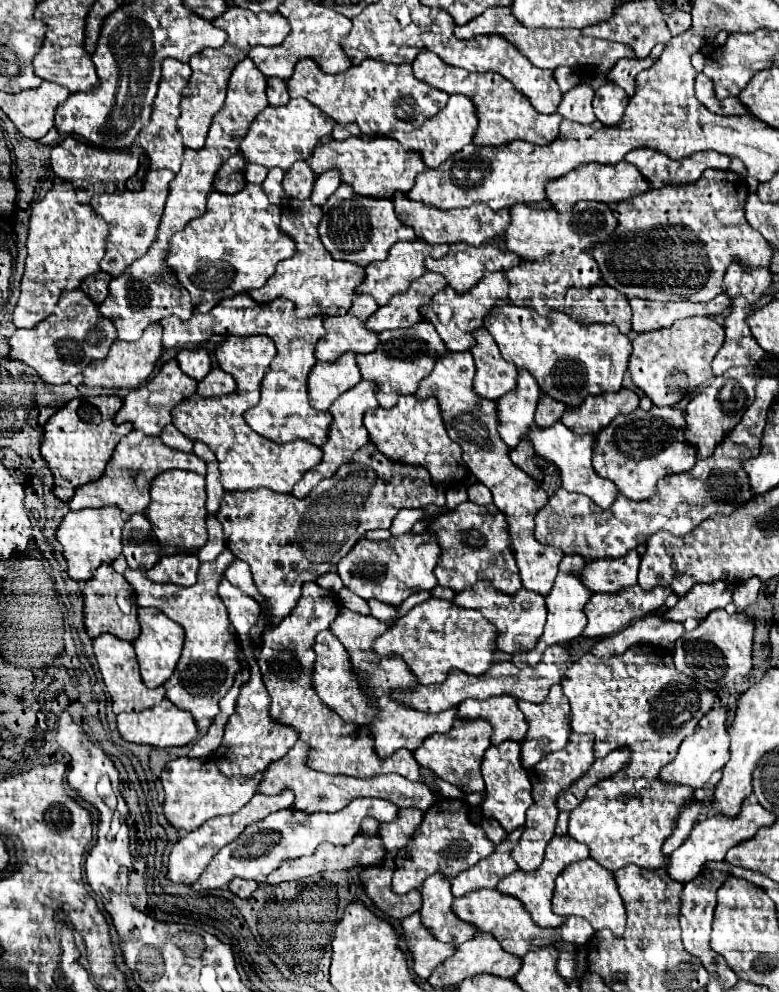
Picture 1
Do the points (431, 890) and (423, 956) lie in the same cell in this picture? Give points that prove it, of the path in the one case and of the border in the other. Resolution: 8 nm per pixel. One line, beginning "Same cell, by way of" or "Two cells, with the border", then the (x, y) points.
Two cells, with the border (419, 911), (422, 922), (426, 925), (426, 928), (432, 931), (436, 938), (445, 943), (452, 943), (457, 947)

